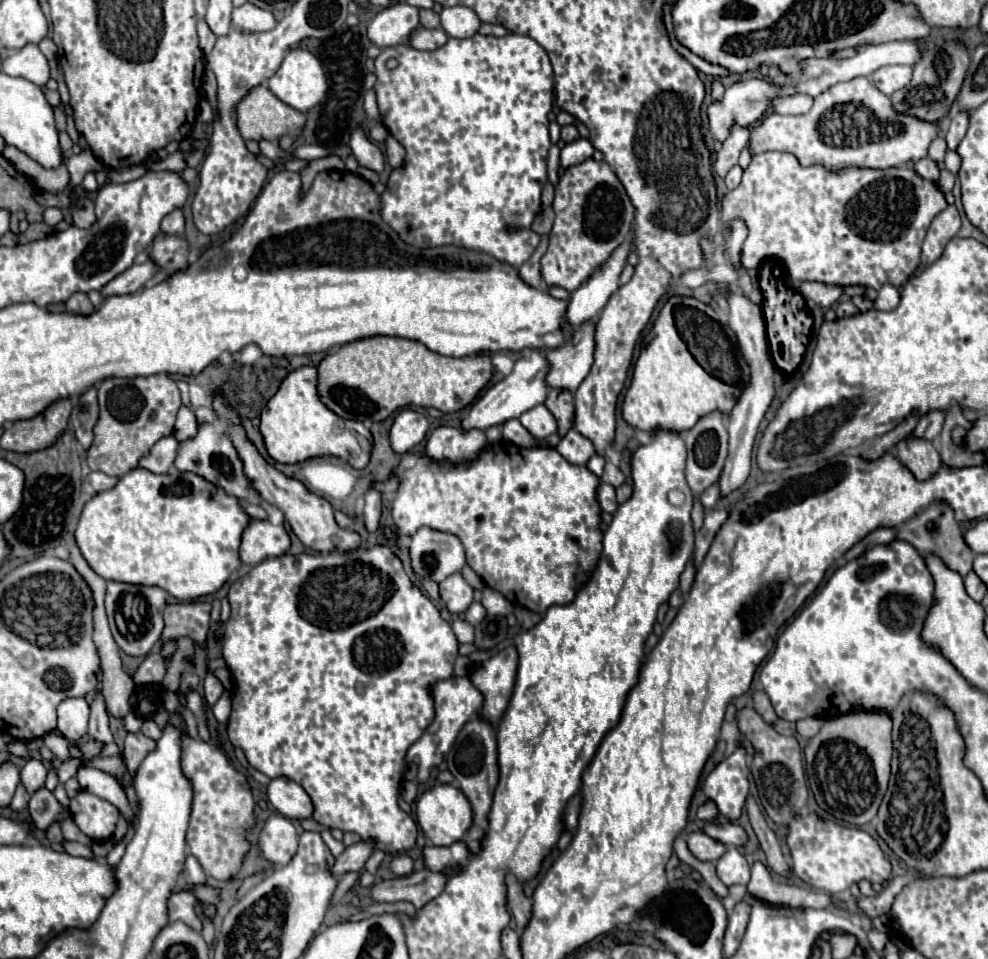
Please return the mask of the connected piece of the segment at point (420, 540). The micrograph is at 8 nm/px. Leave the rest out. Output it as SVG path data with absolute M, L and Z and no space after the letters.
M421 528L409 540L411 566L421 578L445 580L465 566L465 550L455 534Z

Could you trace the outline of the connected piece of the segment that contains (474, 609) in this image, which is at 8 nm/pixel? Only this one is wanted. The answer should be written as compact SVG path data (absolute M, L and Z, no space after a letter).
M473 602L469 608L467 608L467 612L465 612L465 620L469 622L469 624L479 624L481 620L485 618L485 608L483 608L483 604L479 604L479 602Z

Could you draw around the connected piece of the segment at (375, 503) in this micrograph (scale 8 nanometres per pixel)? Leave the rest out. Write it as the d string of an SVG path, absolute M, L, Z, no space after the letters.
M369 490L365 494L365 526L369 532L379 528L379 518L381 518L381 492Z

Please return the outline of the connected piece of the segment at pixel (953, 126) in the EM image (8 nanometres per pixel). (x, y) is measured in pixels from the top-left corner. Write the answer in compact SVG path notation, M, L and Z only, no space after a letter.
M953 112L949 130L947 130L947 134L945 134L945 140L947 140L947 148L949 148L949 150L957 150L961 138L963 138L965 132L967 132L967 124L969 124L969 120L967 120L967 114L965 114L965 112Z

